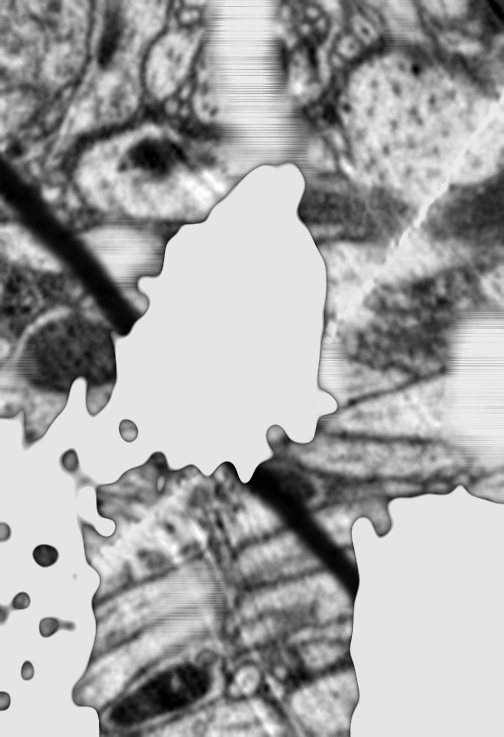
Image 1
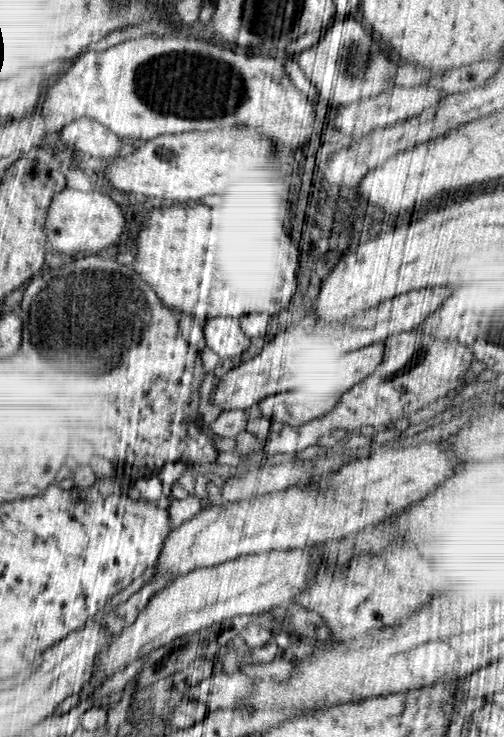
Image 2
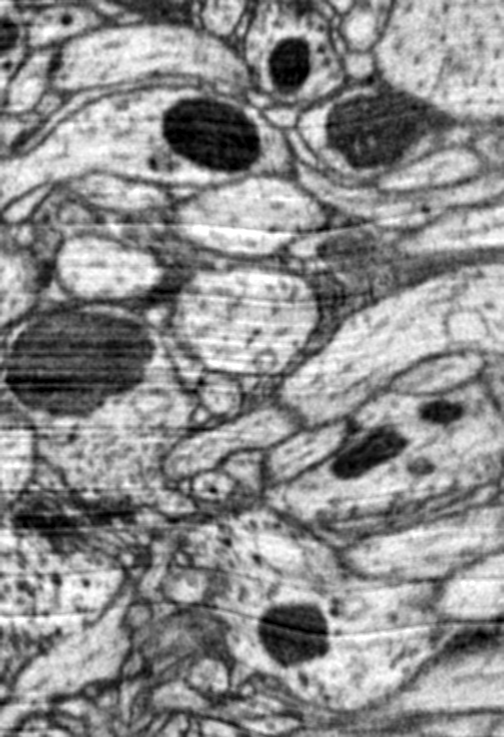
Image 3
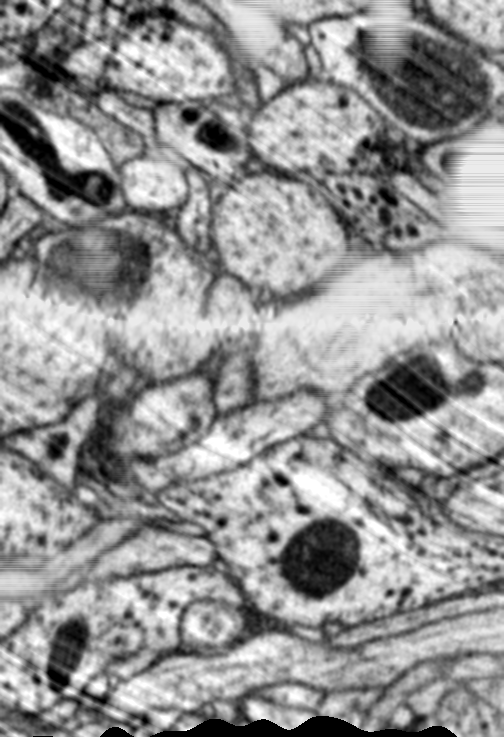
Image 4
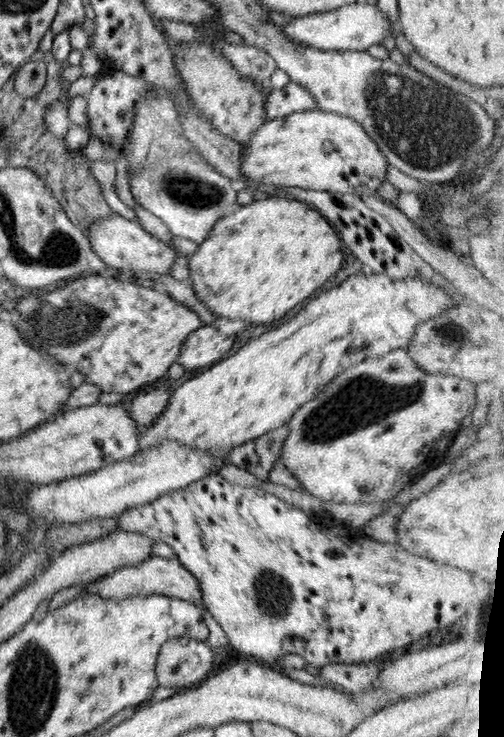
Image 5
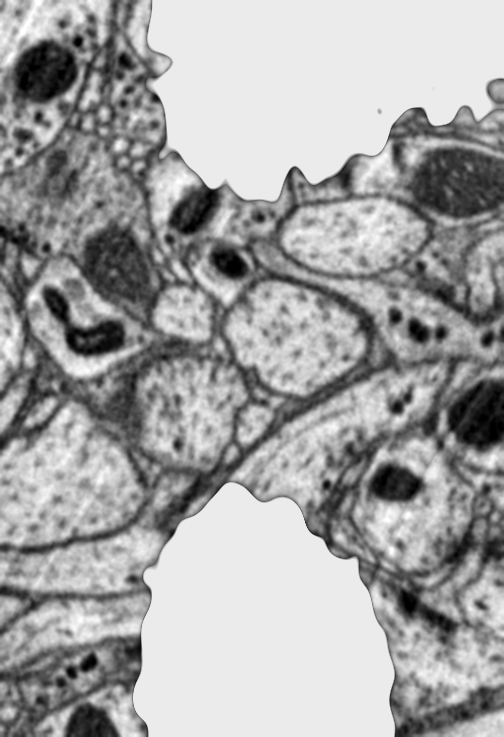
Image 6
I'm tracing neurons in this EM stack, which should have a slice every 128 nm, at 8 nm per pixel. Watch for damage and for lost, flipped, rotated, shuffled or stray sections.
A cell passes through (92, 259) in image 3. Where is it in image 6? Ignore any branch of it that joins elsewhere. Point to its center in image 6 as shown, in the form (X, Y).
(189, 314)

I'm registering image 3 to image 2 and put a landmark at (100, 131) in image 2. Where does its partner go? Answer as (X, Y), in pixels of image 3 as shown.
(111, 177)

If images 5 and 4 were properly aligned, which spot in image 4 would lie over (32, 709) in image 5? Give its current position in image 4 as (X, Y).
(73, 651)

